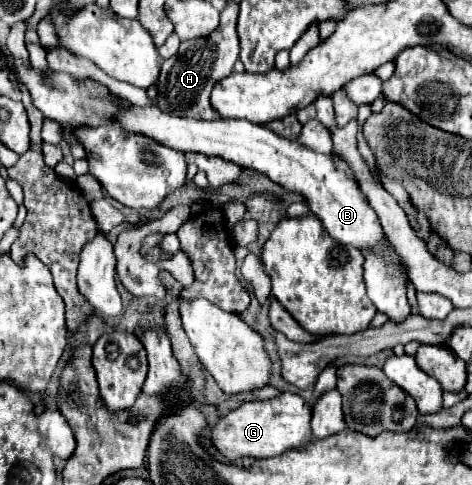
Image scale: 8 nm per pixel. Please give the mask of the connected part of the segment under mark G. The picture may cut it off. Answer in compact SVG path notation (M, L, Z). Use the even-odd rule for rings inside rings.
M282 392L280 397L268 401L242 403L240 407L218 419L218 423L210 429L210 439L218 453L228 459L228 463L234 463L236 459L242 457L254 459L276 457L286 449L302 447L308 441L312 441L310 407L300 395L290 392Z

